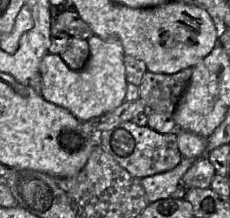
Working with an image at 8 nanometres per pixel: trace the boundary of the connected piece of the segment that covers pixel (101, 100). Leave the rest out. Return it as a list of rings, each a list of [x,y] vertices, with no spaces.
[[[96,35],[87,39],[89,58],[83,68],[70,69],[59,54],[46,54],[39,68],[41,96],[73,114],[81,121],[103,115],[126,101],[128,82],[125,75],[124,49],[117,38],[103,39]]]

